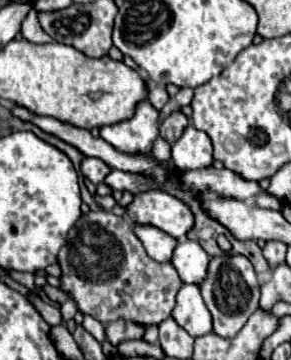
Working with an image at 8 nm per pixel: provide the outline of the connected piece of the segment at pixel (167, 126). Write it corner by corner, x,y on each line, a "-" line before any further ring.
172,111
160,125
160,137
166,139
168,143
176,143
182,137
188,123
190,121
186,119
186,115
182,111

